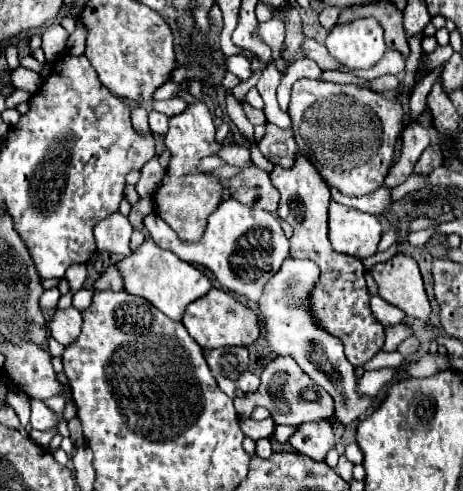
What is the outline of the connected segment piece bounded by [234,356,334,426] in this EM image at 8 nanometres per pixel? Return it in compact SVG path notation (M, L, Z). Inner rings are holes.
M278 356L274 358L264 370L262 370L262 384L254 394L246 394L244 398L236 398L234 400L234 408L238 412L240 418L250 418L250 412L256 406L264 406L270 410L272 420L276 424L304 424L304 422L316 422L316 420L324 420L328 416L334 414L334 400L328 392L324 392L324 388L320 388L318 384L312 382L312 378L306 376L306 372L302 372L302 368L290 358L290 356Z

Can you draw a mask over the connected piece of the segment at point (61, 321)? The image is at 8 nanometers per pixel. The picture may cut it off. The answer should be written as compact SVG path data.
M74 306L66 310L56 310L48 328L50 328L50 336L56 338L60 344L64 346L74 344L82 332L82 314Z

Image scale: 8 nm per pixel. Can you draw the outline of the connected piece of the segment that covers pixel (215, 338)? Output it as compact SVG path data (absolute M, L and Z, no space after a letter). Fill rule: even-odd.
M212 288L202 298L188 304L186 314L182 318L182 324L186 326L188 334L202 346L202 348L220 348L220 346L250 346L260 336L258 328L258 316L244 306L236 296Z

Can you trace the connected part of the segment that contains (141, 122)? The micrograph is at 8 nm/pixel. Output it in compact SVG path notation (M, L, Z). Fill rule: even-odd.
M136 106L132 110L132 126L138 134L148 134L150 132L150 126L148 126L148 112L146 108L142 106Z

